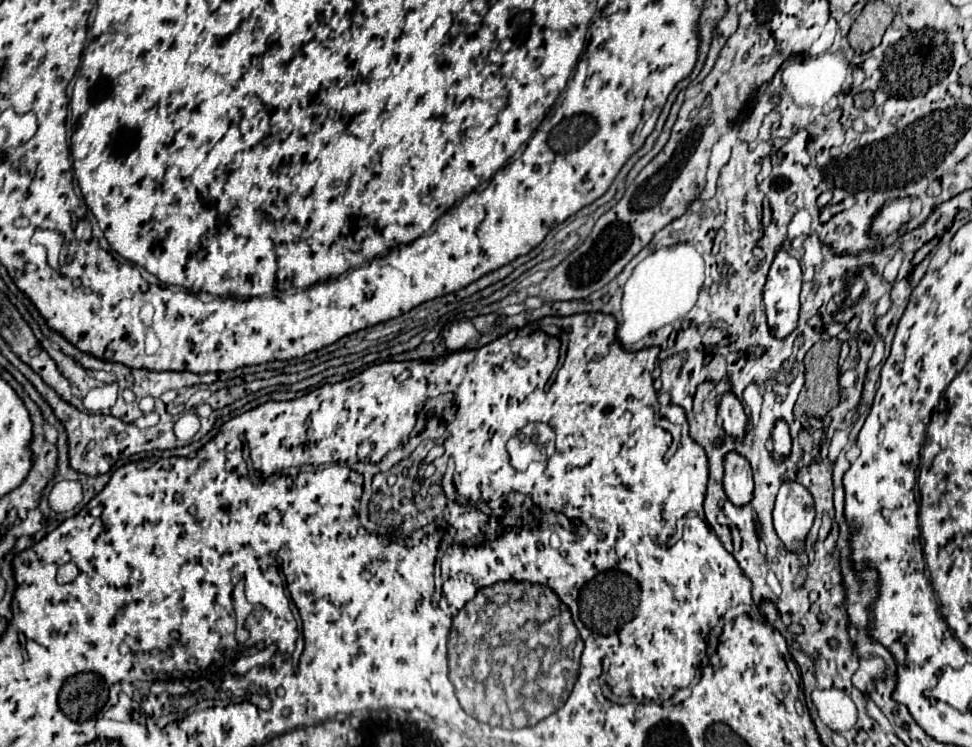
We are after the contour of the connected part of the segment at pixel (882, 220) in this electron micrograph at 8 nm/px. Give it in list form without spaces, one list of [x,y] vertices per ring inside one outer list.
[[[893,200],[889,204],[885,204],[881,208],[881,212],[877,214],[877,218],[873,220],[873,226],[871,226],[871,234],[873,236],[889,236],[889,234],[895,234],[901,224],[905,224],[911,216],[909,216],[909,206],[911,202],[909,200]]]

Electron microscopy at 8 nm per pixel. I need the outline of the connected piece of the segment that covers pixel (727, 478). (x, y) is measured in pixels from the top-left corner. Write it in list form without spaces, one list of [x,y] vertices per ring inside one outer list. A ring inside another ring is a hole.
[[[731,450],[723,458],[723,468],[725,468],[723,488],[725,488],[727,498],[737,506],[749,504],[751,492],[753,492],[753,478],[751,478],[749,462],[739,452]]]

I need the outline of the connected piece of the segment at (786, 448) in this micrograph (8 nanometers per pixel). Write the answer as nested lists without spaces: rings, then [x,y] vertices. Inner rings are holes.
[[[775,420],[771,430],[771,440],[773,440],[773,450],[777,456],[785,458],[787,452],[791,452],[791,436],[789,436],[789,426],[785,420]]]

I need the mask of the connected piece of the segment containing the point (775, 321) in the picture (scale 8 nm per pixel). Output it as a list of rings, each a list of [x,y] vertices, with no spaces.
[[[781,246],[769,268],[763,292],[767,322],[777,338],[785,338],[797,324],[801,282],[799,260]]]

